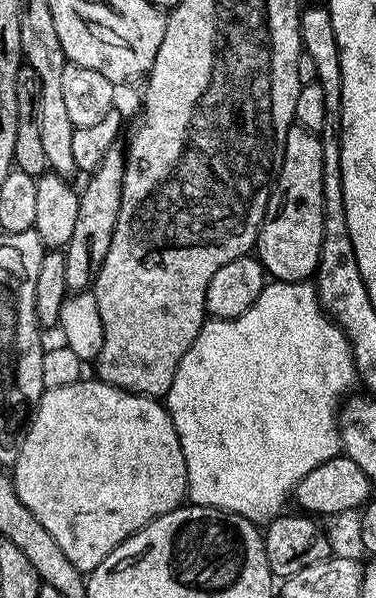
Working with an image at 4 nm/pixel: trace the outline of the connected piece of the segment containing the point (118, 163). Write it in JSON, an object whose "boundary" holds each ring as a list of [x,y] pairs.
{"boundary":[[[115,144],[104,152],[100,164],[89,171],[86,187],[81,187],[78,199],[80,212],[76,215],[76,229],[72,232],[72,240],[64,248],[66,263],[64,264],[64,280],[67,291],[77,292],[93,287],[94,277],[104,264],[104,256],[108,256],[108,248],[112,244],[112,236],[116,228],[116,220],[120,216],[120,196],[124,178],[124,150]]]}

